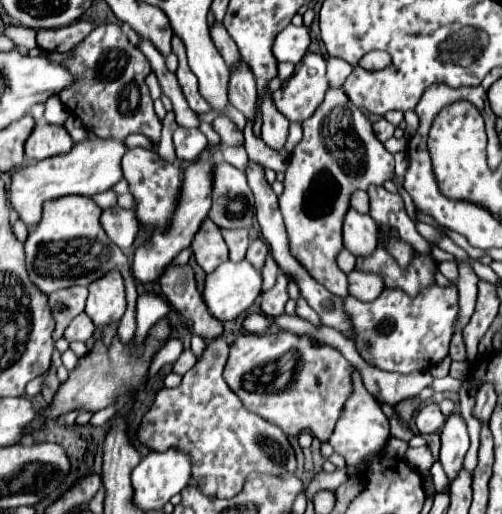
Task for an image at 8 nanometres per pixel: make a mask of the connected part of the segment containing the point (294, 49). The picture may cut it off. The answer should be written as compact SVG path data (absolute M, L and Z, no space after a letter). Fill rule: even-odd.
M287 25L273 43L273 55L277 61L289 61L299 63L299 59L305 55L309 47L309 31L307 27L295 27Z

